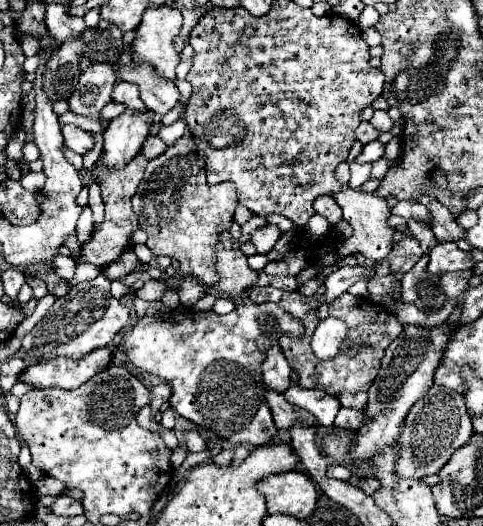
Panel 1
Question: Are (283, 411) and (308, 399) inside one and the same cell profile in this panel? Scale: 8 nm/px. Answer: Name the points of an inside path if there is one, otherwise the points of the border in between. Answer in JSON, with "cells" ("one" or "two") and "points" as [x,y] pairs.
{"cells":"two","points":[[284,395],[284,398],[290,404],[312,413],[318,419],[319,424]]}

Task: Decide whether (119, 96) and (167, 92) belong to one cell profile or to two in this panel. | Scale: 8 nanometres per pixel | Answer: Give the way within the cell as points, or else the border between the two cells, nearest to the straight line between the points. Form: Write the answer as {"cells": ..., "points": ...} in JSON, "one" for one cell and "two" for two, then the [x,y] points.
{"cells":"two","points":[[118,80],[133,82],[138,85],[138,88],[140,89],[140,98],[142,99],[142,102],[144,102],[144,104],[146,105],[147,111]]}

